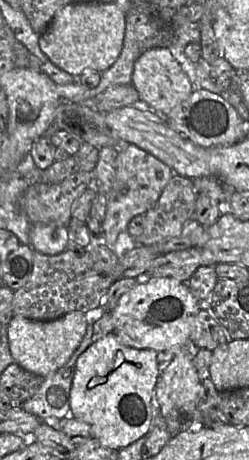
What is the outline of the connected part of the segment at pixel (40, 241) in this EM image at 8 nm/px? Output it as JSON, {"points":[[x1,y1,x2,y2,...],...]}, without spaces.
{"points":[[32,224,29,232,30,246,45,255,58,255,65,251,68,241,67,226,57,224]]}

